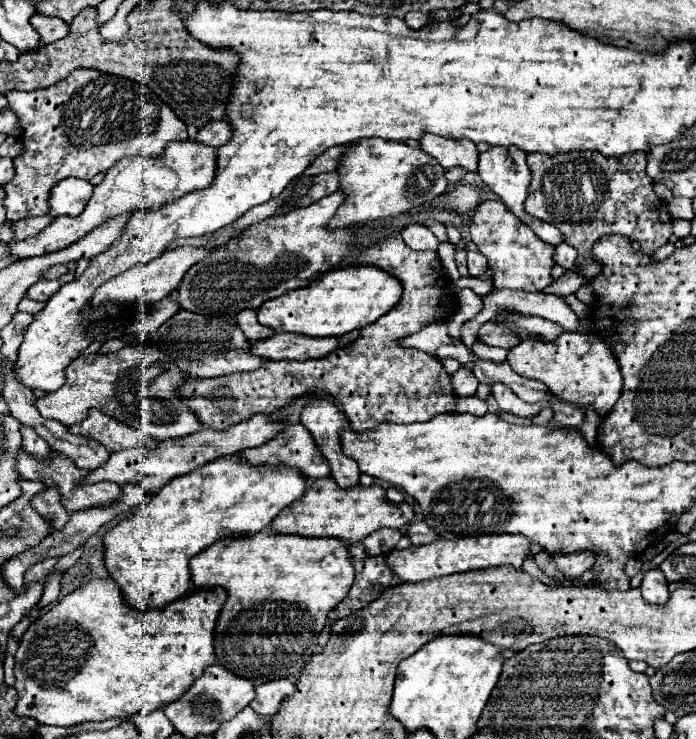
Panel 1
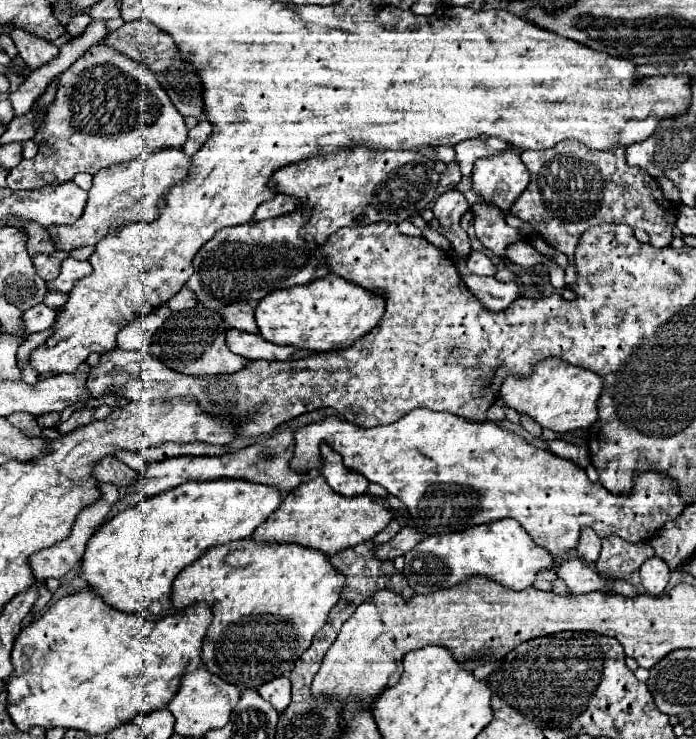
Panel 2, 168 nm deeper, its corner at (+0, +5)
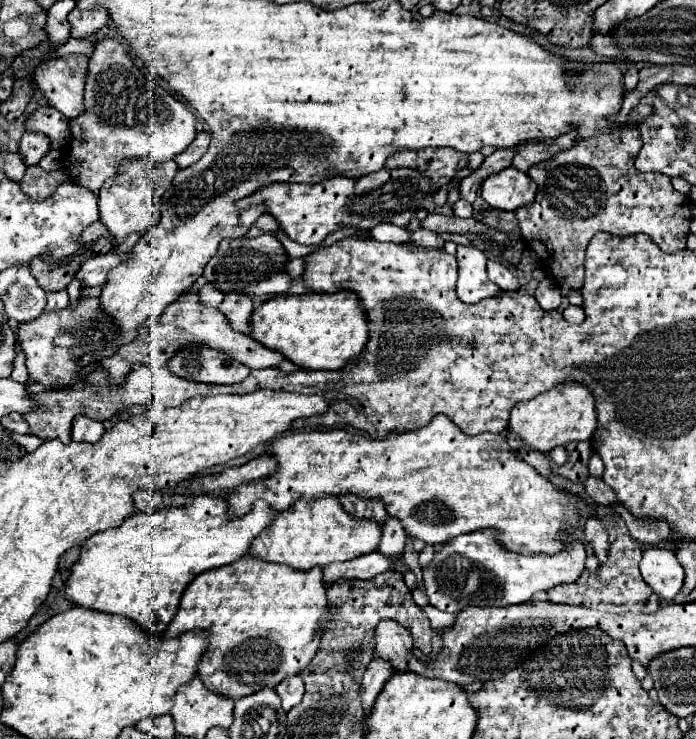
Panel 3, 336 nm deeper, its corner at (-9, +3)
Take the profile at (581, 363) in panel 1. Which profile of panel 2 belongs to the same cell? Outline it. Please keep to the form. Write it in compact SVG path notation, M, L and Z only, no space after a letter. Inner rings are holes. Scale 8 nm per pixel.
M551 358L539 362L533 374L525 380L509 376L501 386L501 398L505 400L505 406L529 416L541 428L563 434L571 430L587 430L597 420L597 400L601 394L601 386L603 380L595 372L575 368L563 360Z

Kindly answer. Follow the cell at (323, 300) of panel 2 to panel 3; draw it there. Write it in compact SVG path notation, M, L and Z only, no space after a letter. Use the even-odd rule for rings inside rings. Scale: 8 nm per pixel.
M356 292L284 294L262 302L252 314L252 338L306 370L340 370L368 342L368 316Z

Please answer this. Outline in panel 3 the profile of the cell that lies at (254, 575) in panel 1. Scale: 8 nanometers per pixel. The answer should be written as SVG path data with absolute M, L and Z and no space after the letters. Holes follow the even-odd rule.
M244 556L224 568L214 568L196 576L182 594L178 614L172 618L164 638L176 638L182 632L204 628L210 634L210 646L198 664L198 676L212 688L212 692L230 696L234 700L258 692L262 688L274 688L288 676L300 674L320 648L322 626L330 620L332 608L326 598L326 582L322 568L296 570L284 564L272 564L256 556Z

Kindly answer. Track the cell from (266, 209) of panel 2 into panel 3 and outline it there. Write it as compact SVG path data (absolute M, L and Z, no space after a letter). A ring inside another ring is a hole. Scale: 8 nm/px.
M264 212L256 222L254 226L248 230L248 238L254 238L254 236L260 236L260 234L266 234L266 232L276 232L280 228L280 224L276 222L276 218L272 218L268 212Z

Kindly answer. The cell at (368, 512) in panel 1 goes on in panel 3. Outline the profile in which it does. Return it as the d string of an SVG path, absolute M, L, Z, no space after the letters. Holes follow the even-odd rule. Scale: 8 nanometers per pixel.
M316 496L312 500L298 498L288 510L278 512L276 520L264 532L260 532L260 536L254 538L250 554L268 562L308 570L314 566L324 568L332 562L344 562L362 556L364 552L372 552L376 550L380 538L382 538L380 522L350 516L348 512L344 512L336 496Z

